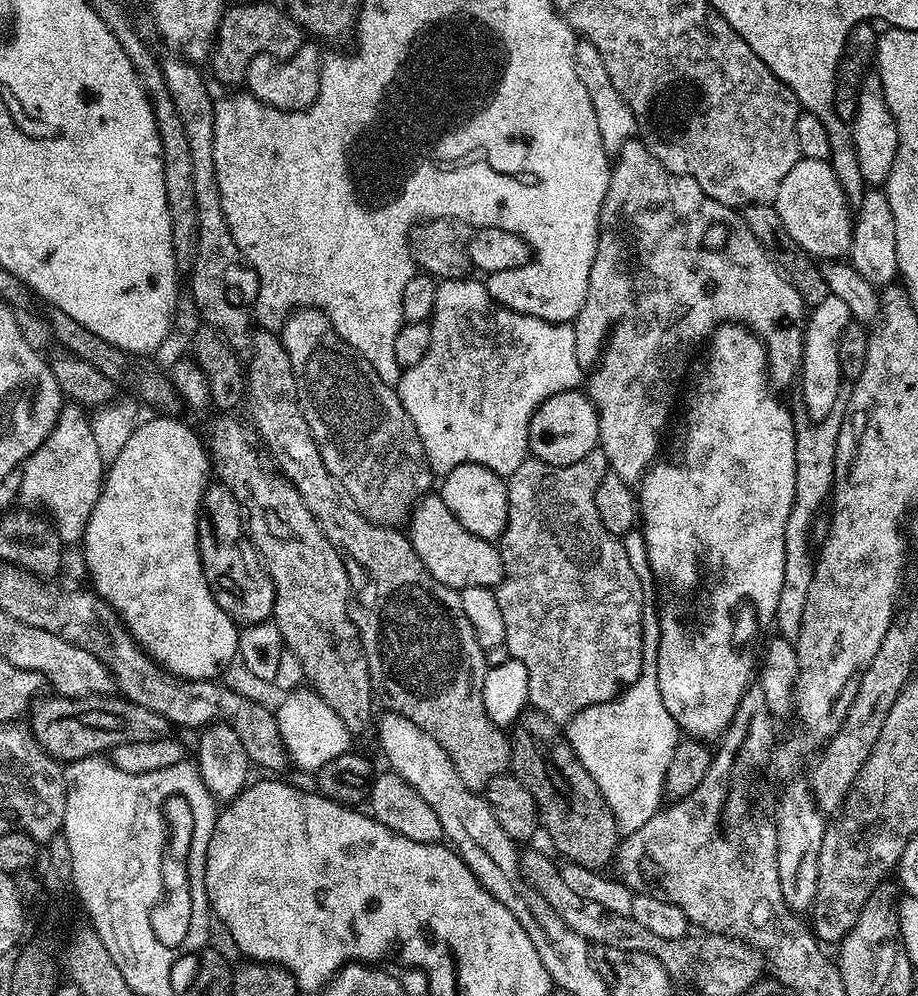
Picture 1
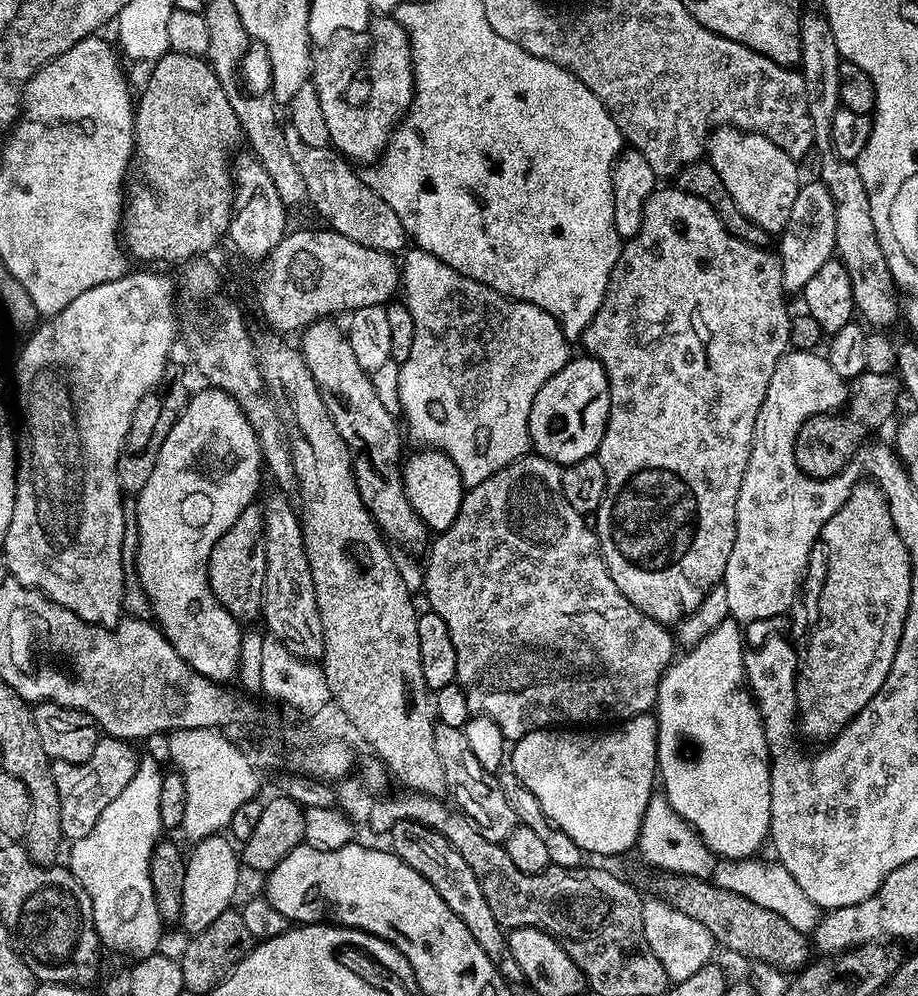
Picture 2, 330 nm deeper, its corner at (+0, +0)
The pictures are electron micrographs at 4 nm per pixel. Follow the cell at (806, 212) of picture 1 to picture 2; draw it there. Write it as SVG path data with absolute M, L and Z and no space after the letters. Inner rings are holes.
M725 126L713 128L706 141L706 159L718 170L718 178L726 186L730 198L762 230L773 234L783 233L790 222L794 200L802 183L797 161L786 150L774 146L770 138L757 132L744 132L740 128Z

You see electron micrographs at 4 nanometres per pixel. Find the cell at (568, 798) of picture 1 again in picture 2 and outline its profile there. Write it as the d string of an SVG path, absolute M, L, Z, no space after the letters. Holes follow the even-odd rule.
M664 874L659 878L661 880L656 886L655 895L670 906L682 910L682 914L690 914L690 918L695 918L697 922L702 922L702 926L706 926L706 930L710 930L713 941L719 947L721 944L722 947L729 948L730 951L737 952L740 956L745 956L748 962L773 964L774 967L781 970L789 970L788 968L800 970L809 963L809 937L805 933L794 930L794 926L790 926L790 922L786 922L786 918L778 918L778 914L774 914L770 910L762 910L762 906L758 906L733 892L724 892L708 880L698 880L693 876L677 876L675 874Z

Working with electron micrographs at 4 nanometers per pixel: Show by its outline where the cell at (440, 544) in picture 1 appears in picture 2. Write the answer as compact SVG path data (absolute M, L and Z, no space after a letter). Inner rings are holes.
M317 318L313 320L311 324L307 325L307 327L303 329L302 335L304 335L304 337L302 337L301 340L298 340L298 347L300 352L306 358L306 364L310 366L310 374L314 374L314 382L318 382L318 390L326 402L326 408L330 410L330 414L334 418L335 425L338 426L338 430L348 444L349 450L352 451L352 469L356 471L356 486L360 490L360 497L364 499L364 505L366 505L366 507L371 510L372 516L374 519L376 519L377 524L380 525L381 529L383 529L383 531L387 533L387 535L391 537L393 541L396 539L398 543L405 544L405 546L408 548L416 548L419 546L419 544L424 543L424 545L427 545L430 540L430 529L428 525L425 524L424 519L416 513L412 503L408 501L408 495L404 489L404 477L402 475L402 455L400 456L400 432L402 436L401 425L399 428L399 426L396 425L397 417L390 410L386 410L386 406L382 406L382 401L378 398L378 393L374 391L370 373L366 370L362 370L362 366L358 366L358 358L354 358L354 350L350 346L345 329L341 327L341 325L339 328L339 326L336 325L334 321L335 319L332 318Z

